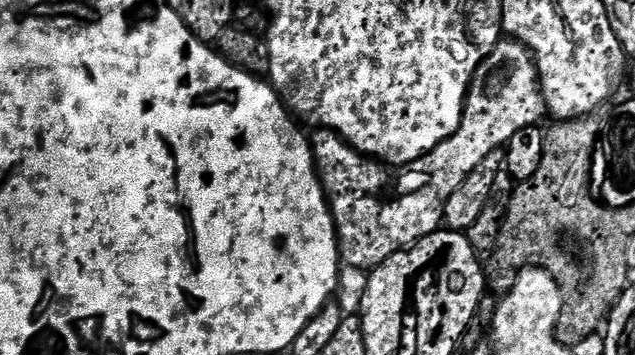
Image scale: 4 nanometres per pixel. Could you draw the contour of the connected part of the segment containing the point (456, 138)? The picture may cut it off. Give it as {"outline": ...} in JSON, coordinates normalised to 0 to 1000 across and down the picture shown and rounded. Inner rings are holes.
{"outline":[[[792,113],[780,124],[775,135],[775,146],[761,169],[759,177],[750,192],[750,203],[743,214],[740,228],[740,245],[734,262],[734,290],[731,293],[731,315],[728,318],[728,335],[724,338],[724,361],[718,361],[718,372],[712,372],[712,383],[706,383],[706,394],[699,394],[683,423],[677,425],[671,437],[668,456],[669,465],[677,465],[677,482],[672,485],[671,501],[665,490],[658,490],[647,507],[646,524],[652,535],[633,535],[622,558],[614,558],[606,569],[602,561],[602,532],[614,513],[616,482],[609,476],[603,459],[578,445],[576,437],[569,434],[561,417],[554,417],[545,397],[540,394],[528,366],[510,366],[506,361],[496,363],[493,375],[487,380],[488,414],[494,431],[494,470],[501,476],[501,501],[507,510],[507,530],[513,538],[513,566],[520,572],[520,603],[526,611],[526,651],[532,656],[532,710],[540,741],[545,738],[551,749],[572,749],[576,766],[589,758],[591,749],[605,744],[605,732],[611,732],[611,721],[617,721],[624,710],[639,701],[641,693],[652,693],[666,670],[676,659],[683,659],[698,634],[699,606],[702,600],[702,566],[706,552],[712,552],[712,541],[718,541],[718,530],[724,530],[724,518],[731,518],[731,507],[737,507],[737,496],[748,479],[756,462],[756,451],[762,451],[762,439],[769,439],[778,423],[787,423],[795,414],[800,394],[806,394],[806,383],[813,383],[813,372],[819,372],[819,361],[831,361],[833,355],[846,355],[855,338],[860,321],[860,296],[854,279],[854,234],[847,214],[847,194],[841,177],[841,158],[836,152],[830,130],[822,127],[819,118],[808,113]]]}

